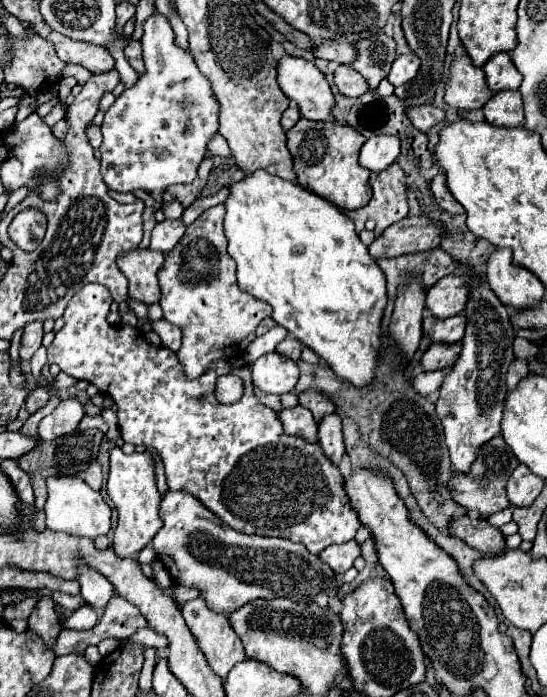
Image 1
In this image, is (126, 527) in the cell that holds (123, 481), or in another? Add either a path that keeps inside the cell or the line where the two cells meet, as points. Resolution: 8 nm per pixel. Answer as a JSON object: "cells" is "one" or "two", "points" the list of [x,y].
{"cells":"one","points":[[130,507]]}

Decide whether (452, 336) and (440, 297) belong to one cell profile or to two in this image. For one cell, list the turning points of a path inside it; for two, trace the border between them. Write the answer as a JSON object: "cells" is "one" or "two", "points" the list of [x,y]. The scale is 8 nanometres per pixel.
{"cells":"two","points":[[426,313],[432,314],[434,317],[439,317],[440,319],[447,319],[448,317],[453,317],[454,315],[464,313]]}

